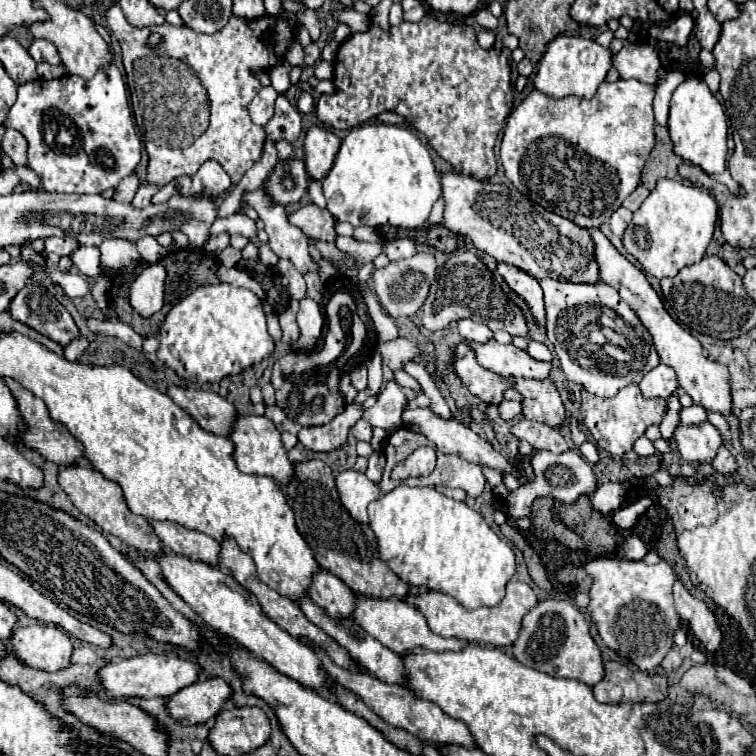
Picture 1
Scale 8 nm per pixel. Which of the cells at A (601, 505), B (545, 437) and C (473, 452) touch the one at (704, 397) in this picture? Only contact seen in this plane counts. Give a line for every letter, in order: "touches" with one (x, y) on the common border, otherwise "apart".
A: apart
B: apart
C: apart

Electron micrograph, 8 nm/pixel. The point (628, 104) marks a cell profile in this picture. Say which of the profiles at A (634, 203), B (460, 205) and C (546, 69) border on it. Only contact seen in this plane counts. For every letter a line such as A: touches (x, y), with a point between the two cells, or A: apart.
A: touches (629, 194)
B: touches (548, 209)
C: touches (570, 95)

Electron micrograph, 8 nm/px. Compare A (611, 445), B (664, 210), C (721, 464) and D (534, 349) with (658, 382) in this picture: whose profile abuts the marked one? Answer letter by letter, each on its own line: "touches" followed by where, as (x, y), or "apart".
A: touches (650, 397)
B: apart
C: apart
D: apart

